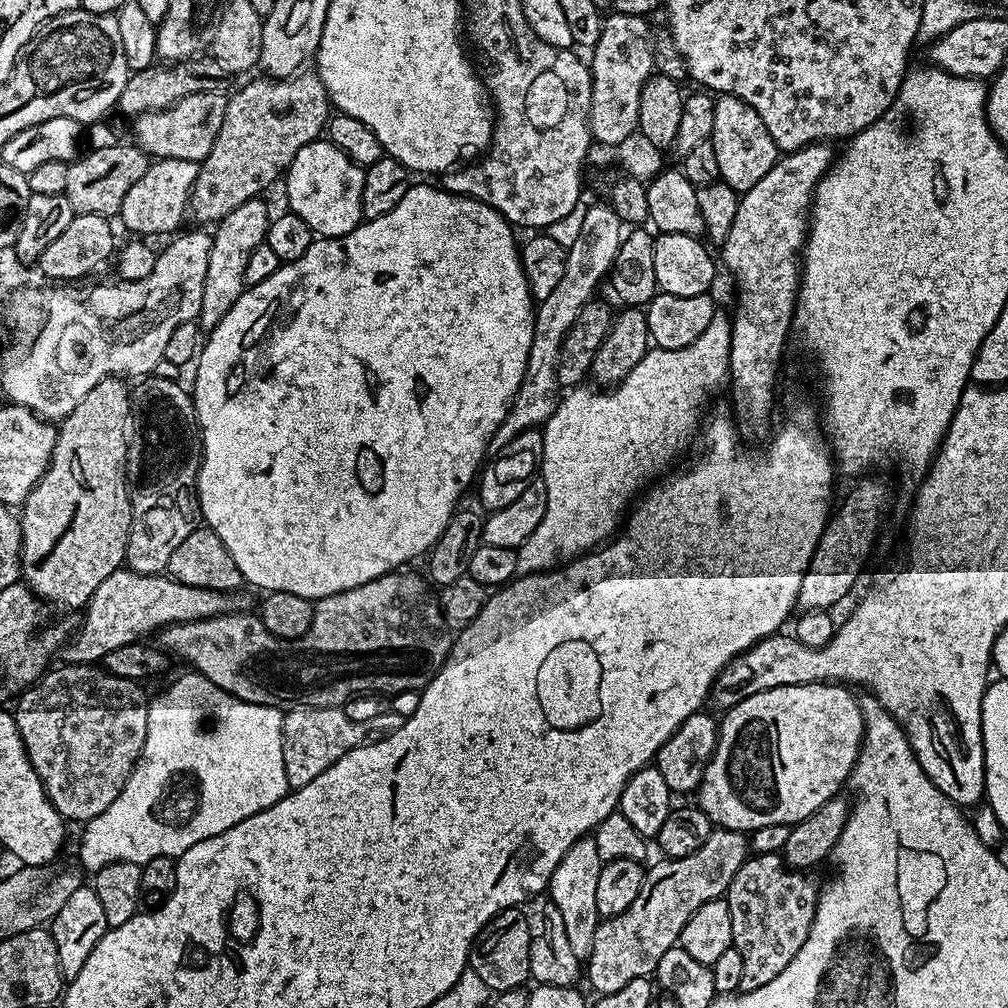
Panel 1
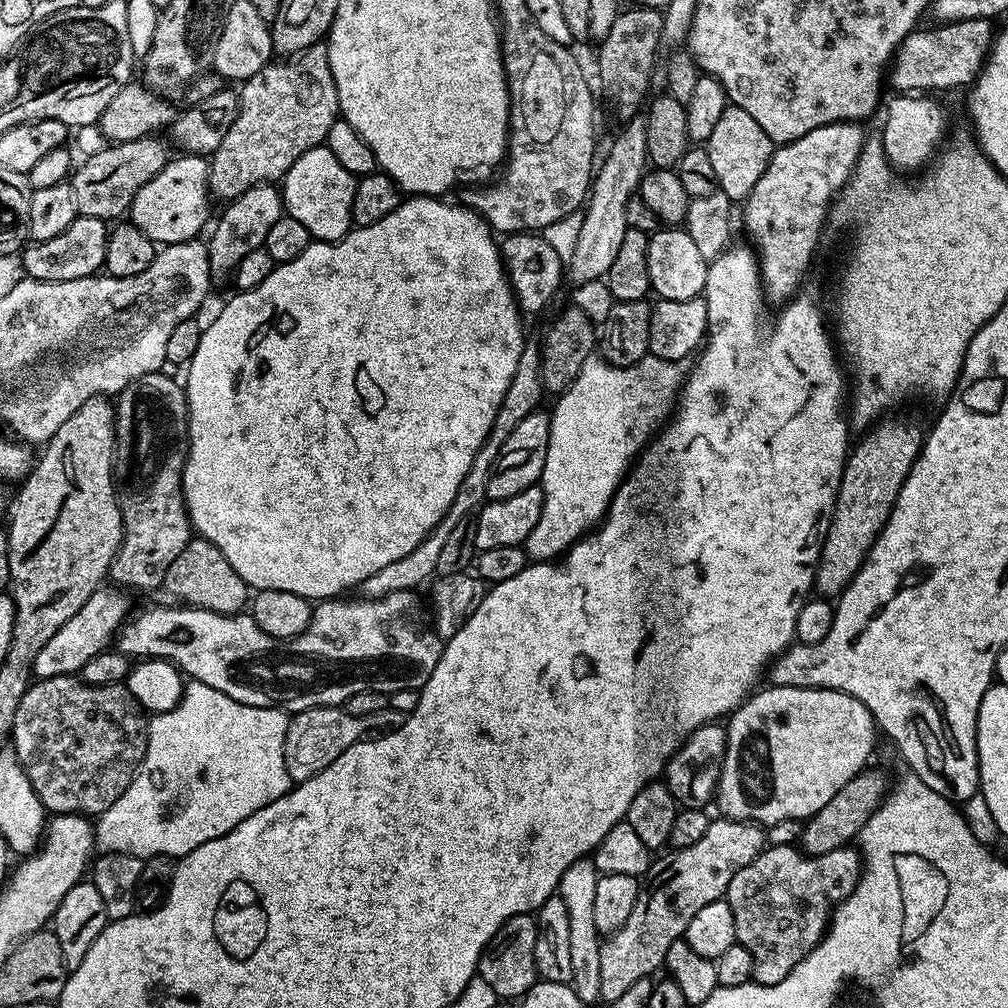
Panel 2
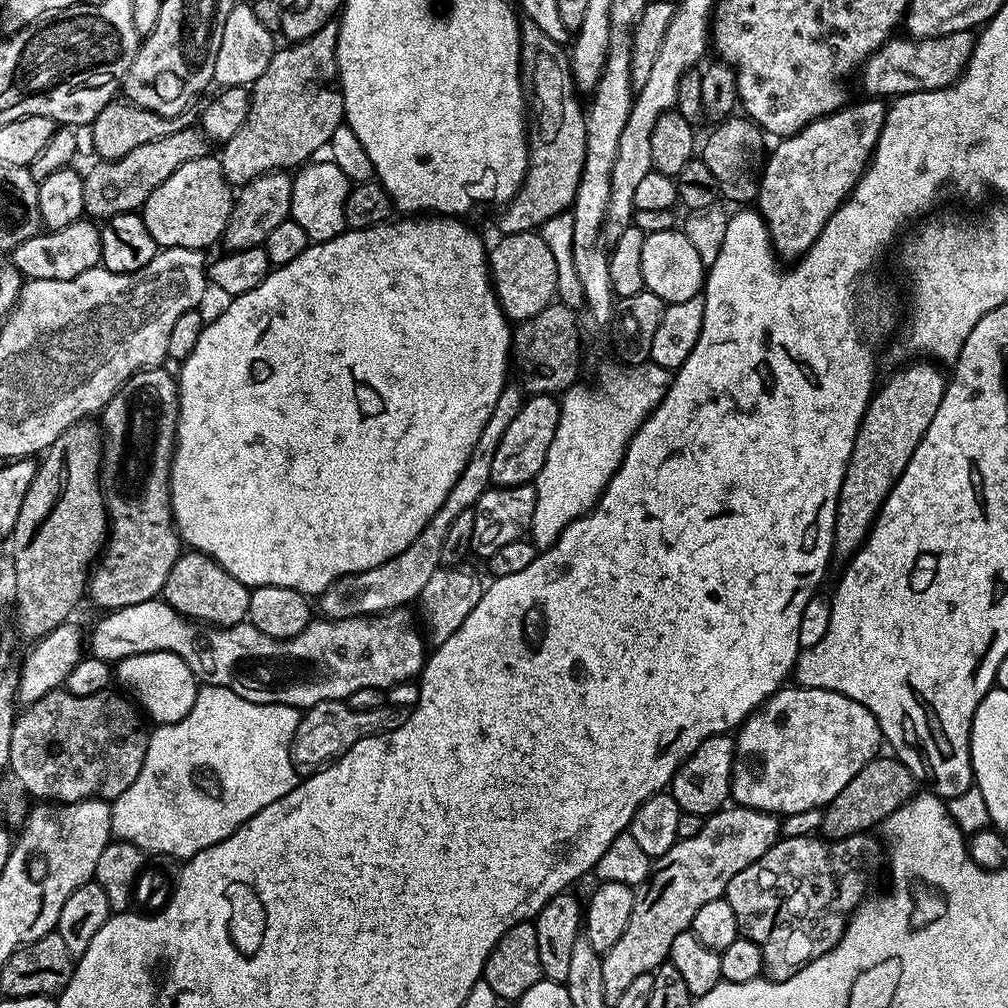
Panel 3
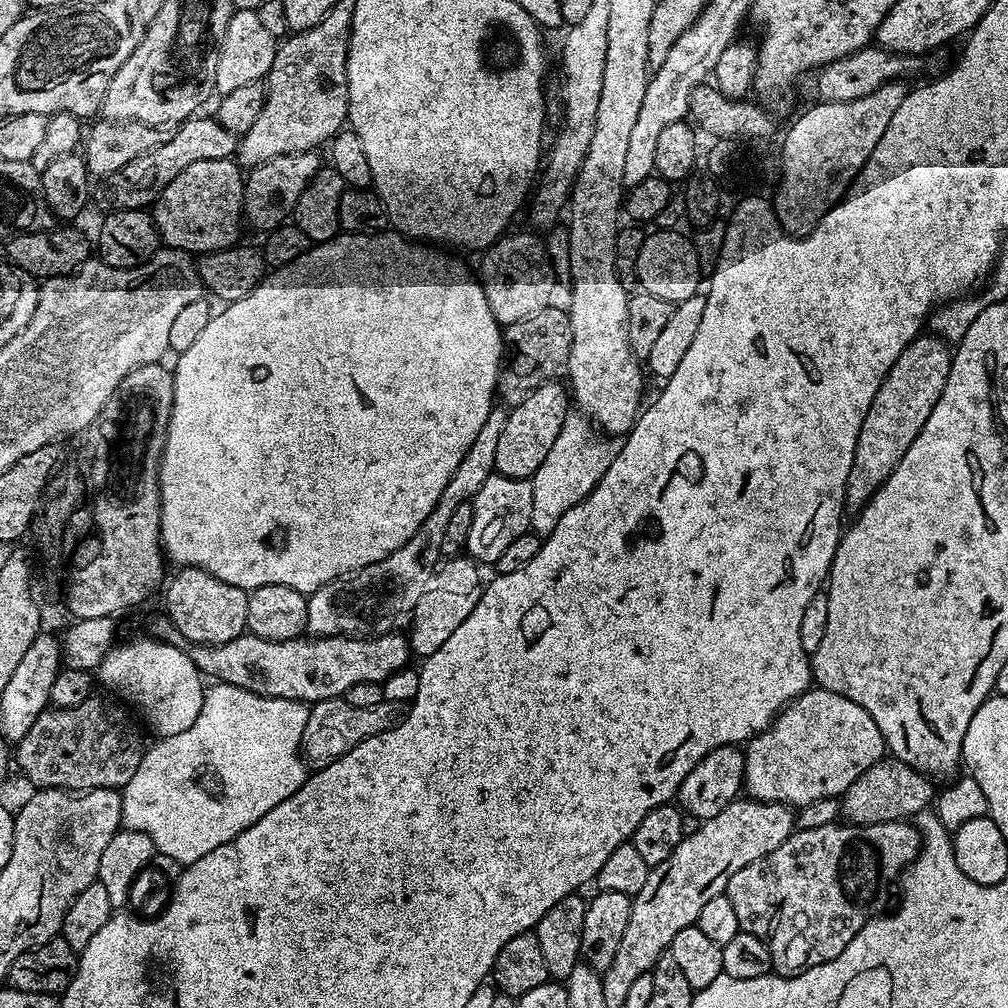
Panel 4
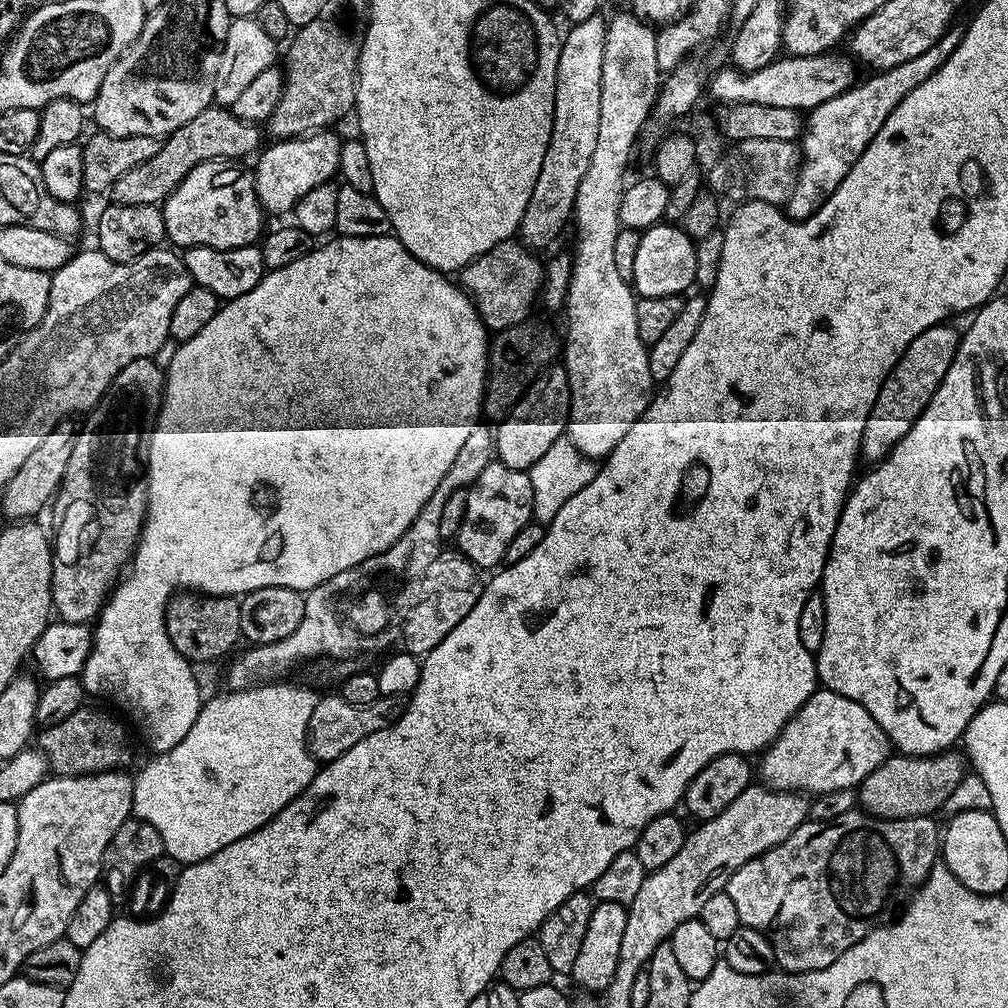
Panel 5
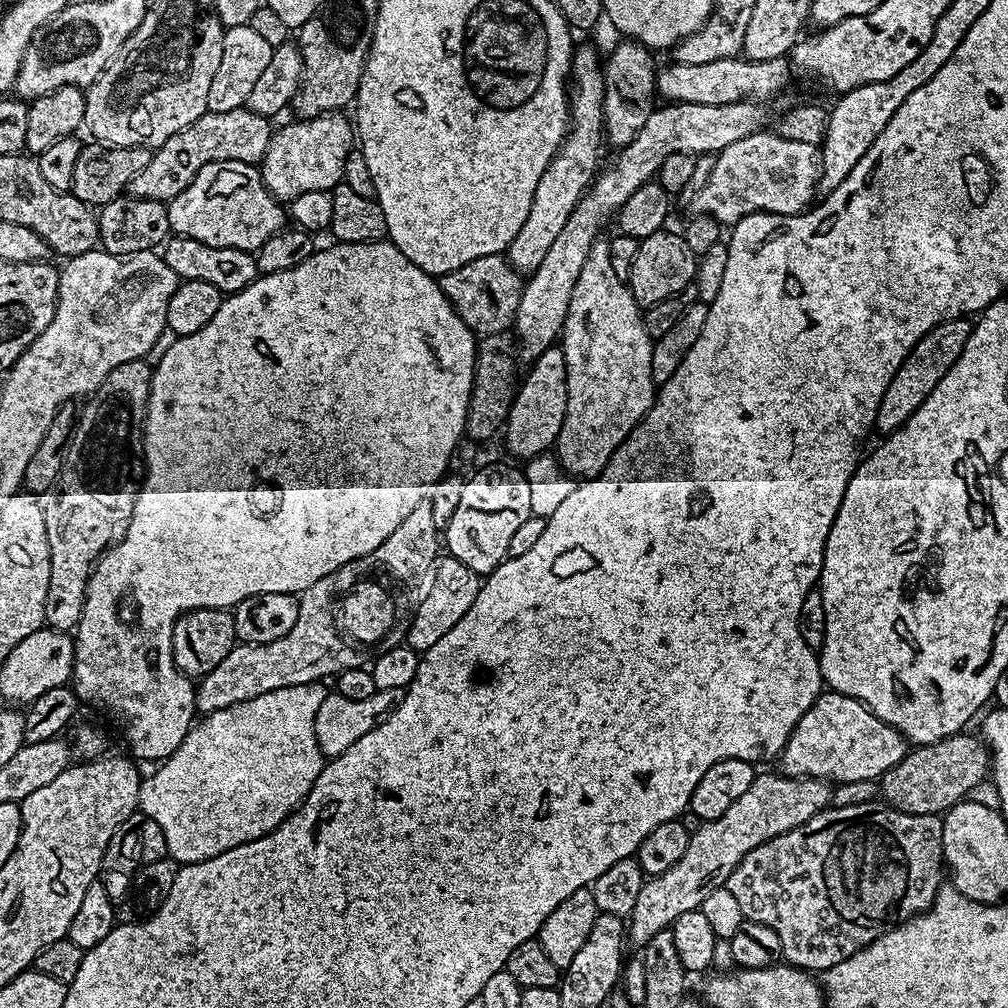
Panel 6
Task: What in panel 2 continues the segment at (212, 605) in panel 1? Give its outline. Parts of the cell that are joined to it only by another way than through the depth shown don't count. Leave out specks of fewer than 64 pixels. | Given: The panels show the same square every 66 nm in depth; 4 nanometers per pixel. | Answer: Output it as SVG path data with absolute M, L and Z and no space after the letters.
M101 586L90 598L86 598L86 606L38 650L38 658L32 663L32 676L36 680L45 680L55 676L70 676L78 674L94 654L109 651L110 645L115 641L119 631L129 619L127 591L116 586Z

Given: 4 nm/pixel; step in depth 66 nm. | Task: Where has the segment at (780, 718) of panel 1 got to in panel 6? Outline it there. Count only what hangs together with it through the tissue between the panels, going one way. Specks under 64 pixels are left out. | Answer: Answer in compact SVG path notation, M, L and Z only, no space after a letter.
M824 690L821 691L820 697L812 703L810 710L806 710L806 714L802 714L798 726L794 726L784 751L778 757L778 764L781 764L779 767L786 776L811 778L836 784L858 782L859 780L879 781L880 777L886 774L886 770L890 770L894 766L898 766L898 762L902 762L902 758L908 751L910 751L910 744L902 733L894 726L882 722L882 718L875 716L867 706L841 692Z

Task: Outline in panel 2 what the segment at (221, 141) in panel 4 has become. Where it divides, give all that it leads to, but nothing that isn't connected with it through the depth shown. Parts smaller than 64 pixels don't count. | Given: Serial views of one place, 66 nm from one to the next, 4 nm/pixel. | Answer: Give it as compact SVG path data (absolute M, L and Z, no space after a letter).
M159 135L143 136L134 142L109 143L108 148L96 152L84 165L77 167L70 177L74 198L78 198L78 213L105 222L115 221L129 211L134 202L134 194L154 178L168 164L170 153L160 141Z

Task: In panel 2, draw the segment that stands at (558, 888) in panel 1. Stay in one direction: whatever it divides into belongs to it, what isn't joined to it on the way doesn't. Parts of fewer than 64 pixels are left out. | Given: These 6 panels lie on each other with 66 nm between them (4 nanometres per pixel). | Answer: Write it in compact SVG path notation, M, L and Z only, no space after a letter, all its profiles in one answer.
M591 859L574 862L566 874L562 874L558 895L566 902L566 914L570 917L570 970L572 971L572 989L585 1006L592 1006L600 1000L602 990L601 964L602 933L594 926L594 893L598 887L600 873Z

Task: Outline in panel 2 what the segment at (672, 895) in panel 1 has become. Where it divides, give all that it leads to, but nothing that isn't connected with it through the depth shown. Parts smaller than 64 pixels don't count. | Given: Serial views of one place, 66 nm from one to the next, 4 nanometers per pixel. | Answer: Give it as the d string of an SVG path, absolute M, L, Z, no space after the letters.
M713 819L709 823L706 834L702 834L702 839L694 842L694 846L669 851L669 856L664 856L661 860L660 857L653 859L646 883L640 889L638 902L634 902L634 910L630 910L630 918L626 918L620 929L611 933L600 945L601 1001L607 1002L618 998L630 986L634 986L634 982L647 980L653 975L651 972L661 971L666 950L670 950L670 946L674 946L674 942L683 937L686 926L690 926L690 918L694 918L694 914L698 914L702 906L721 899L728 891L730 878L734 878L734 874L742 866L750 866L750 862L754 862L754 858L758 858L758 854L764 851L766 832L761 825L754 824L750 820L719 819Z

